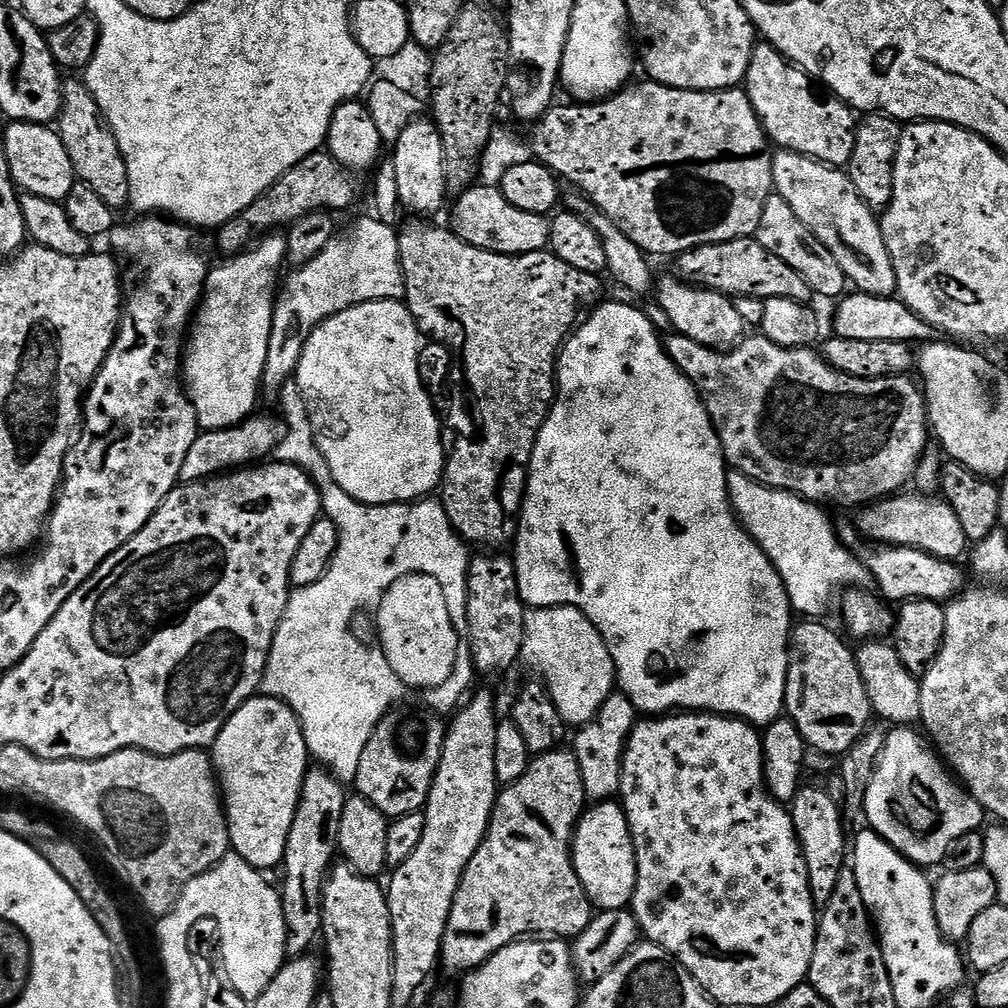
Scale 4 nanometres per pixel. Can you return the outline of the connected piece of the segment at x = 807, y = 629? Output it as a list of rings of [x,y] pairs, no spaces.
[[[824,622],[800,623],[797,623],[795,627],[793,627],[792,634],[788,637],[788,681],[786,682],[786,694],[784,695],[786,716],[787,719],[795,720],[798,726],[798,734],[802,734],[804,743],[808,748],[813,748],[819,752],[825,752],[827,756],[836,758],[846,750],[850,750],[850,746],[854,746],[854,742],[856,742],[858,738],[864,736],[865,732],[867,732],[870,727],[870,721],[868,721],[868,719],[873,719],[874,713],[870,706],[870,698],[866,694],[866,686],[862,682],[862,674],[858,674],[858,662],[856,661],[855,651],[853,651],[851,647],[848,649],[847,646],[840,641],[841,633],[839,631],[837,631],[838,633],[831,632],[826,625],[820,624]]]

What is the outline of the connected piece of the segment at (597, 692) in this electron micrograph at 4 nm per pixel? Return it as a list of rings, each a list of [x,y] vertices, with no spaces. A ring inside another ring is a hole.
[[[528,608],[524,613],[522,664],[533,668],[564,719],[565,725],[583,726],[598,715],[617,687],[616,667],[602,642],[602,634],[576,608]]]

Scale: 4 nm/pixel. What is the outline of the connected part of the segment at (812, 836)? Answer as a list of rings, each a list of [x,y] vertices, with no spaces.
[[[801,787],[790,802],[790,811],[796,837],[806,862],[806,874],[810,882],[812,901],[817,906],[830,902],[834,886],[838,883],[838,874],[846,867],[846,840],[844,844],[844,823],[841,805],[828,792],[820,788]]]

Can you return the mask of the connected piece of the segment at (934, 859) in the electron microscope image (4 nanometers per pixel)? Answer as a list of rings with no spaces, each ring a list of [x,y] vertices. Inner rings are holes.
[[[896,726],[885,735],[884,749],[880,752],[880,759],[876,761],[876,773],[866,790],[863,815],[868,816],[867,827],[890,842],[890,846],[894,846],[894,850],[898,850],[912,864],[940,866],[943,865],[944,855],[948,853],[948,847],[954,842],[954,838],[962,838],[964,832],[977,831],[981,827],[980,823],[986,820],[986,813],[984,807],[968,793],[967,788],[957,783],[953,773],[942,763],[941,757],[916,730],[912,726]]]

